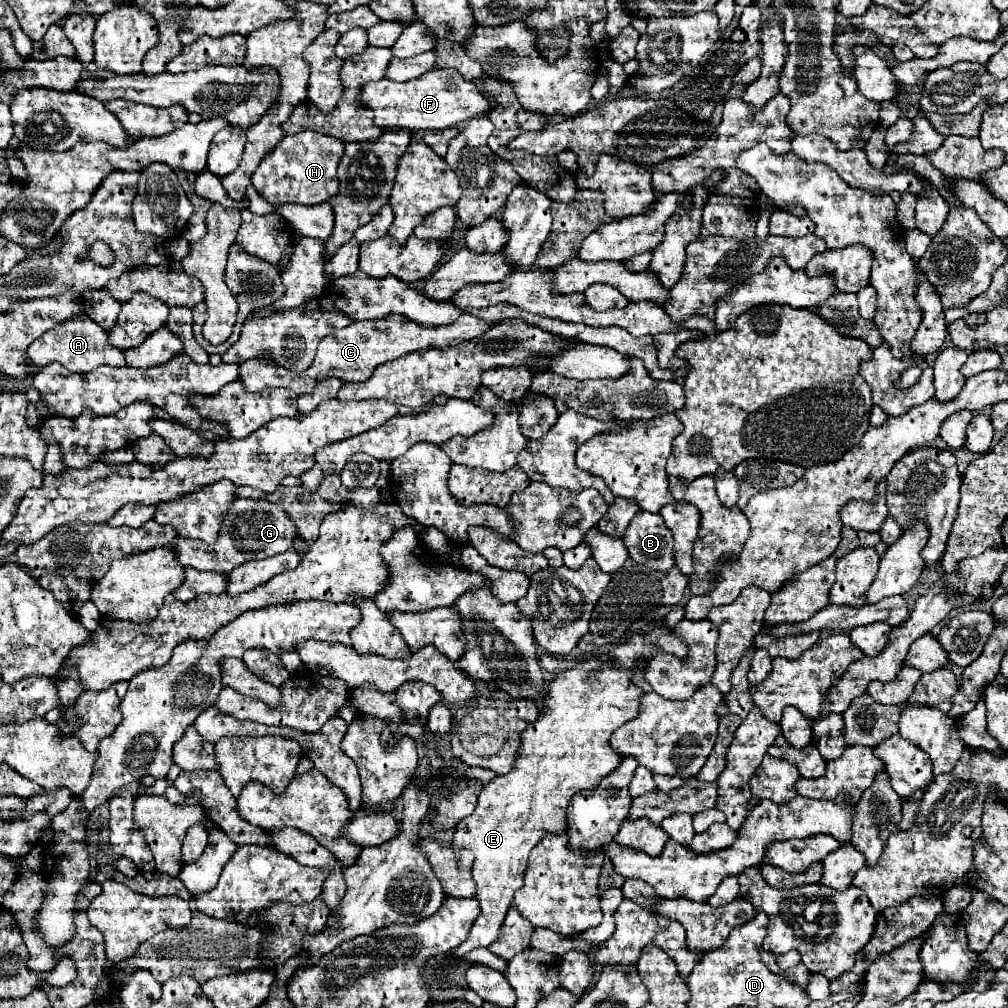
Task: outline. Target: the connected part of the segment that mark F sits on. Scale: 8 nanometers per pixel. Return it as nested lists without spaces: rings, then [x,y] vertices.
[[[433,68],[423,76],[409,82],[379,80],[363,86],[363,104],[373,108],[375,122],[379,128],[405,128],[411,132],[417,130],[443,130],[453,128],[475,116],[485,116],[493,102],[483,94],[475,82],[463,80],[455,68]]]

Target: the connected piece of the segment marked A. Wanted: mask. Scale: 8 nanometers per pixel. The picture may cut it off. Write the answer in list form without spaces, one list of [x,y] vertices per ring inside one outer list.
[[[77,314],[61,324],[55,324],[49,332],[33,340],[27,348],[27,356],[37,368],[43,368],[51,362],[59,362],[67,366],[69,372],[91,372],[99,364],[109,364],[109,366],[125,366],[125,358],[121,356],[121,350],[113,348],[107,342],[107,332],[95,324],[89,316]]]

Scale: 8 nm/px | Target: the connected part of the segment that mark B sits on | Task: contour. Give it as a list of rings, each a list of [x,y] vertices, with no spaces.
[[[639,510],[623,534],[629,556],[653,570],[669,570],[673,560],[673,534],[659,514]]]

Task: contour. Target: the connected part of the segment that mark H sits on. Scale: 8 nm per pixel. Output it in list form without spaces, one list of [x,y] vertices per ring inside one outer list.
[[[305,130],[293,136],[283,136],[277,148],[261,160],[259,168],[251,176],[255,190],[273,206],[281,204],[321,204],[329,196],[337,194],[337,164],[343,156],[343,142],[331,136],[321,136],[319,132]]]

